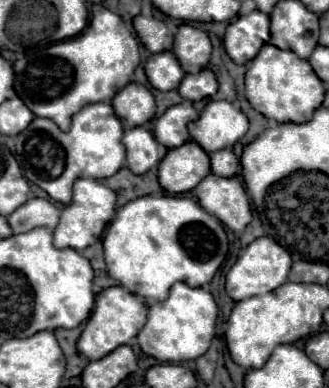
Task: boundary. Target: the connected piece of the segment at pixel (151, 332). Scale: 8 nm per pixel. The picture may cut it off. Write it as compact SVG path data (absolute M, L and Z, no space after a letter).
M175 283L169 291L169 297L161 303L153 303L147 313L147 323L137 335L139 347L145 355L155 357L165 363L183 363L201 357L215 335L217 321L217 303L211 293L203 289L193 289L185 283Z

